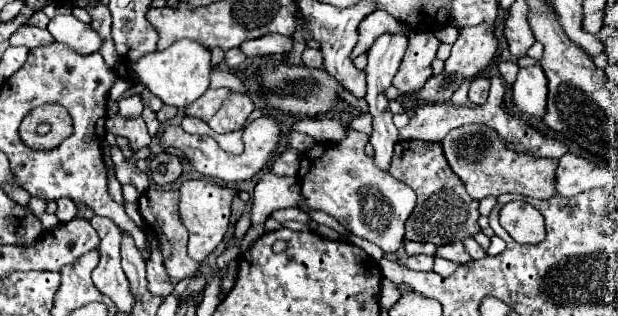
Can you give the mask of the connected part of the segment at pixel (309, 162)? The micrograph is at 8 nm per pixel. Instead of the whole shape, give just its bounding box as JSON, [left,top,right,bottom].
[296,126,416,254]

